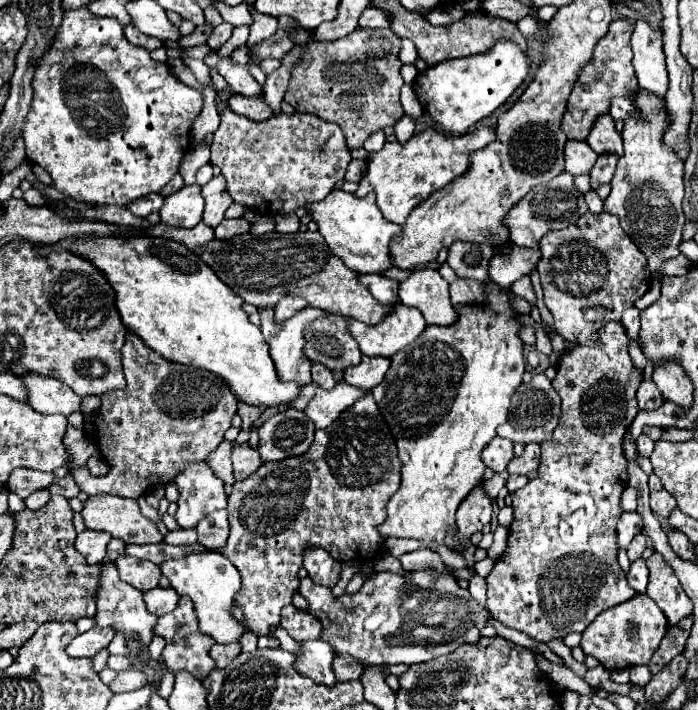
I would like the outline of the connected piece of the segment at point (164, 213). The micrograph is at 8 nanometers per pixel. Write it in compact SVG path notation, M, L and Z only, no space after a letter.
M197 184L183 186L179 192L169 194L163 200L159 214L161 214L161 222L169 226L183 226L183 228L197 226L203 214L201 186Z

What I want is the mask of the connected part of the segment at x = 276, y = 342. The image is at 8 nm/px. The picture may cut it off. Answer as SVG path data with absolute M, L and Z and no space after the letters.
M259 308L261 314L261 332L265 336L265 342L271 346L269 354L275 360L275 370L277 370L277 378L283 382L297 382L301 386L311 384L311 362L303 356L303 328L309 324L309 320L315 320L319 316L323 316L323 310L315 310L315 308L305 308L303 312L299 312L297 316L293 316L291 320L287 320L283 324L283 328L277 328L273 322L273 312L271 308Z

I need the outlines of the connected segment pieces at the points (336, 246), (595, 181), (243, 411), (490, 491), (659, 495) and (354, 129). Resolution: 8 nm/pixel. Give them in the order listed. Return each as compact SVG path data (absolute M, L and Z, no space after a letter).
M333 190L325 200L305 204L305 208L317 222L319 234L327 240L333 254L339 256L347 268L359 274L375 274L393 266L389 256L389 242L391 236L401 230L401 226L387 224L387 220L383 220L383 214L375 204L375 194L357 198L355 194Z
M601 154L591 170L591 186L599 188L605 182L611 182L613 174L615 174L615 166L617 166L619 156L617 154Z
M241 400L237 414L243 418L243 430L249 430L251 424L261 416L263 410L265 410L265 408L261 408L261 406L247 406L247 402Z
M505 470L505 472L499 472L499 474L493 474L493 478L489 478L489 480L483 482L485 494L487 494L491 500L495 500L497 494L499 494L499 490L505 486L507 478L509 478L509 472L507 472L507 470Z
M665 490L651 492L651 510L653 510L653 514L667 518L675 506L677 506L677 502L669 492L665 492Z
M357 28L355 32L335 40L335 42L311 42L303 50L303 62L295 68L285 102L289 102L297 112L309 112L325 122L333 122L343 130L349 150L361 148L365 138L385 126L393 126L401 116L403 108L399 102L399 90L403 78L399 74L401 62L397 58L401 40L391 32L391 28Z

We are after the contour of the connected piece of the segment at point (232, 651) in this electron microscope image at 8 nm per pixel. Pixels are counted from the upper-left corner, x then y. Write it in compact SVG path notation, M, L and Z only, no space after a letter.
M231 642L231 644L213 644L211 648L211 658L217 662L219 668L227 666L233 662L235 656L241 654L241 644L239 642Z

